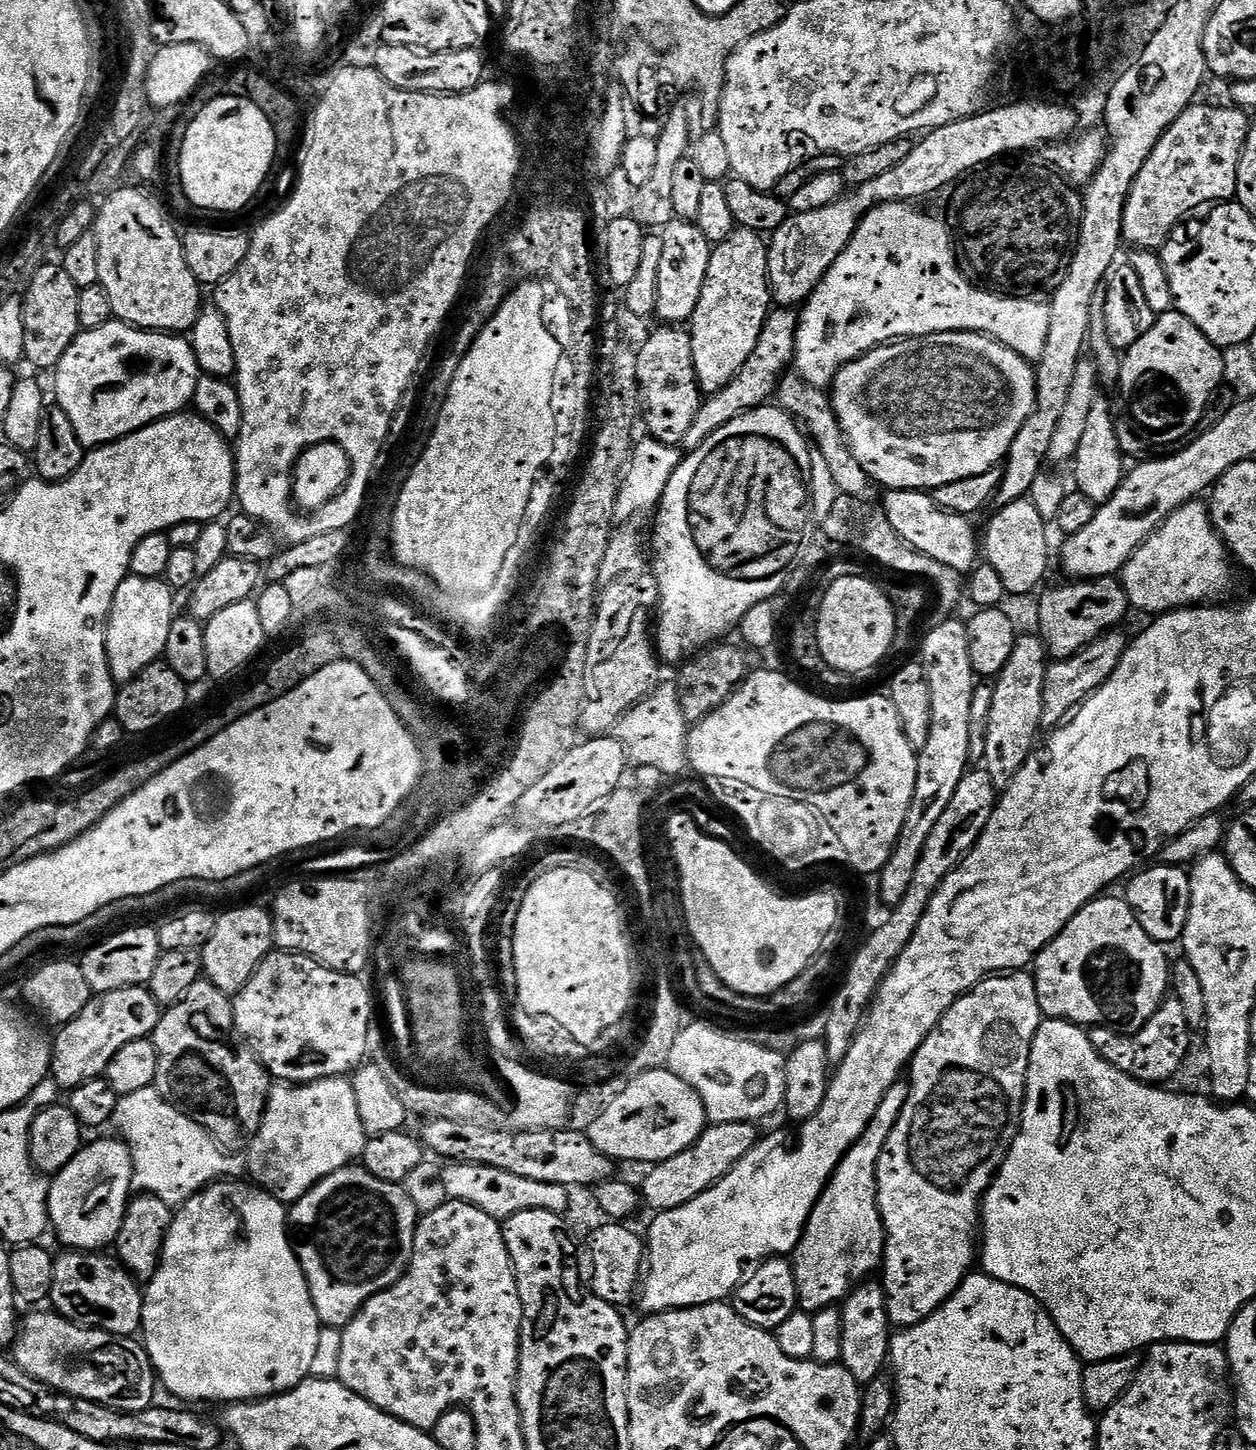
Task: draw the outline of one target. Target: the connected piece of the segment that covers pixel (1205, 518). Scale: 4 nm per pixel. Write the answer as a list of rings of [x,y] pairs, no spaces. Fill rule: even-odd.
[[[1199,499],[1191,500],[1176,512],[1167,516],[1156,529],[1146,538],[1142,546],[1138,546],[1136,553],[1126,562],[1122,573],[1122,583],[1128,595],[1129,605],[1138,605],[1151,614],[1172,612],[1175,608],[1185,606],[1204,606],[1209,602],[1216,602],[1220,595],[1232,584],[1233,561],[1230,553],[1216,529],[1212,526],[1212,517],[1207,503]]]

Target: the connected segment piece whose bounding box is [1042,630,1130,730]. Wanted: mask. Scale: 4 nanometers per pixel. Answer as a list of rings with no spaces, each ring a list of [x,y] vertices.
[[[1120,630],[1105,632],[1093,644],[1086,645],[1078,654],[1065,660],[1052,660],[1048,664],[1042,692],[1042,725],[1045,729],[1059,728],[1069,719],[1071,713],[1108,681],[1110,674],[1114,674],[1122,654],[1130,643],[1129,637],[1124,637],[1122,633],[1123,631]]]

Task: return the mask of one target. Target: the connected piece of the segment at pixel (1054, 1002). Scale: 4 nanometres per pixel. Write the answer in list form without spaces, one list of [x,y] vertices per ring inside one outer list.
[[[1104,894],[1099,898],[1091,900],[1086,907],[1078,910],[1078,914],[1074,914],[1074,918],[1070,918],[1070,922],[1064,929],[1051,940],[1046,947],[1036,953],[1034,961],[1034,975],[1036,978],[1036,989],[1038,990],[1038,1002],[1040,1003],[1040,1011],[1045,1017],[1053,1020],[1068,1020],[1071,1024],[1081,1026],[1107,1026],[1117,1032],[1131,1034],[1142,1030],[1142,1026],[1146,1026],[1146,1022],[1150,1022],[1150,1018],[1154,1018],[1154,1014],[1163,1006],[1166,997],[1170,992],[1170,959],[1166,953],[1165,945],[1160,944],[1154,938],[1150,938],[1150,934],[1146,934],[1146,930],[1142,930],[1142,922],[1138,922],[1138,918],[1134,914],[1134,910],[1128,905],[1127,899],[1116,896],[1108,896],[1112,894]]]

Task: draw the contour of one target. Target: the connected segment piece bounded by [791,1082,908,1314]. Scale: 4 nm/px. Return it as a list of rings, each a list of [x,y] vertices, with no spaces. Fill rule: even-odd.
[[[897,1082],[890,1086],[890,1090],[886,1090],[886,1096],[882,1098],[882,1104],[878,1106],[870,1126],[844,1155],[806,1222],[791,1265],[796,1271],[799,1307],[809,1314],[839,1305],[856,1288],[881,1271],[885,1260],[886,1237],[876,1175],[878,1162],[902,1114],[902,1108],[906,1106],[907,1097],[907,1083]]]

